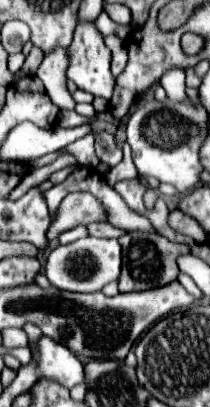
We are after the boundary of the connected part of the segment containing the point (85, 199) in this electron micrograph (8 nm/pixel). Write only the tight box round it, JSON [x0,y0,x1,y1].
[50,192,108,242]

